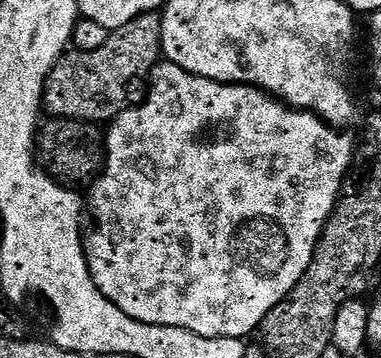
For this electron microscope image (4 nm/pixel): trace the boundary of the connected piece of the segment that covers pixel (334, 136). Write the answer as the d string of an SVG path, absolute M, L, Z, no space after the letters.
M159 62L154 67L153 72L150 73L148 83L150 83L150 93L147 94L142 108L133 108L133 106L123 108L119 116L115 116L113 120L109 121L108 127L104 132L106 159L98 179L94 181L88 192L88 195L90 195L90 200L88 196L88 216L89 219L90 216L94 219L94 233L91 236L89 233L88 243L85 245L86 261L90 267L90 277L94 280L94 285L114 303L115 308L119 308L124 315L136 322L155 324L156 326L168 326L169 328L183 328L192 334L203 336L209 340L223 340L224 338L242 340L246 338L249 332L257 333L261 329L266 315L297 286L300 278L304 278L304 274L314 257L314 251L318 248L318 241L322 239L322 232L326 229L326 223L330 221L330 215L338 207L338 197L341 193L342 185L345 184L350 166L354 163L356 140L353 140L350 136L342 136L346 134L343 134L339 129L330 127L329 124L326 124L312 112L299 112L286 107L281 100L263 92L261 88L249 88L247 84L220 84L212 82L206 78L188 74L184 70L180 70L180 66L169 62Z

